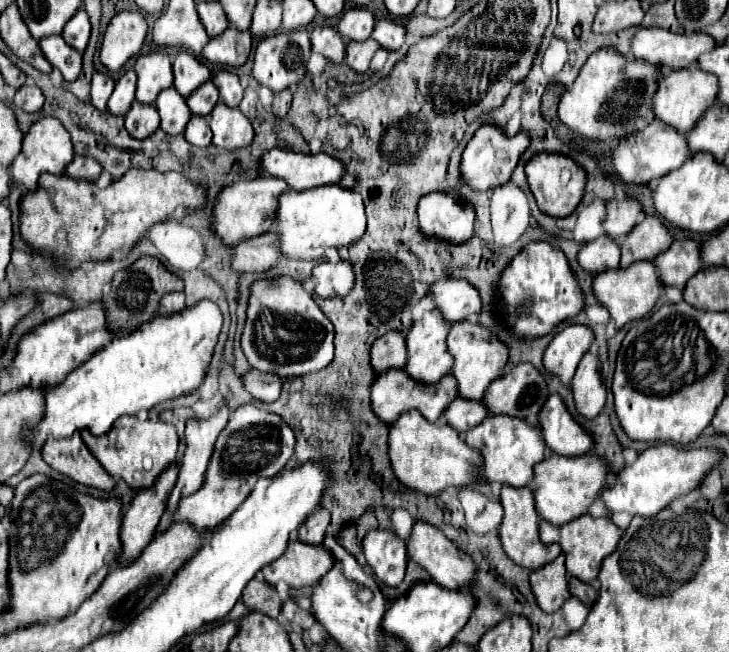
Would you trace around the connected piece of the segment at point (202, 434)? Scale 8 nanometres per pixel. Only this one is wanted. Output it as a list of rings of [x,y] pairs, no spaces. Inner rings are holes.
[[[220,410],[216,416],[208,418],[208,420],[190,420],[186,424],[186,450],[182,456],[182,466],[180,466],[180,474],[178,474],[178,482],[172,490],[172,496],[168,500],[168,506],[160,518],[160,524],[156,528],[156,534],[166,532],[172,526],[172,510],[176,510],[176,502],[180,502],[180,498],[194,494],[200,488],[200,482],[204,482],[204,470],[208,470],[208,462],[212,456],[212,446],[220,434],[220,430],[224,430],[224,426],[228,424],[228,410]]]

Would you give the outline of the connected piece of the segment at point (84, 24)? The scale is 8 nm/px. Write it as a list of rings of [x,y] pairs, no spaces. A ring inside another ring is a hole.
[[[80,8],[80,10],[70,18],[70,22],[64,26],[62,38],[64,38],[72,48],[76,48],[78,52],[84,52],[84,48],[86,48],[86,44],[88,44],[88,38],[90,38],[90,20],[88,20],[88,14],[86,14],[84,8]]]

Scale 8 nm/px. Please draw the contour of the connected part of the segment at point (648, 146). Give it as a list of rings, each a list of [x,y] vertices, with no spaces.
[[[654,120],[642,132],[628,134],[628,142],[620,144],[614,150],[612,158],[614,158],[614,170],[624,182],[648,184],[656,178],[680,168],[690,156],[692,156],[692,152],[688,150],[686,134],[680,134],[678,130],[672,130],[672,126],[668,126],[660,120]]]

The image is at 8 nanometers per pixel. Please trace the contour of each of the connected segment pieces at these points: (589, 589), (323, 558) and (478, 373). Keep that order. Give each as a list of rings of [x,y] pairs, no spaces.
[[[570,578],[568,582],[570,582],[570,592],[572,592],[572,596],[580,598],[586,606],[592,606],[592,604],[596,602],[598,590],[596,590],[592,584],[584,584],[584,582],[580,582],[578,578]]]
[[[292,540],[286,552],[272,564],[262,568],[266,582],[276,584],[284,580],[290,588],[316,586],[320,578],[334,566],[330,550],[324,546],[312,546],[300,540]]]
[[[468,320],[464,322],[454,322],[452,330],[448,334],[448,350],[454,354],[456,362],[450,370],[450,374],[458,380],[458,394],[470,400],[482,400],[488,386],[502,376],[502,370],[506,368],[510,360],[510,346],[494,334],[494,330],[482,326],[482,324],[472,324]]]

